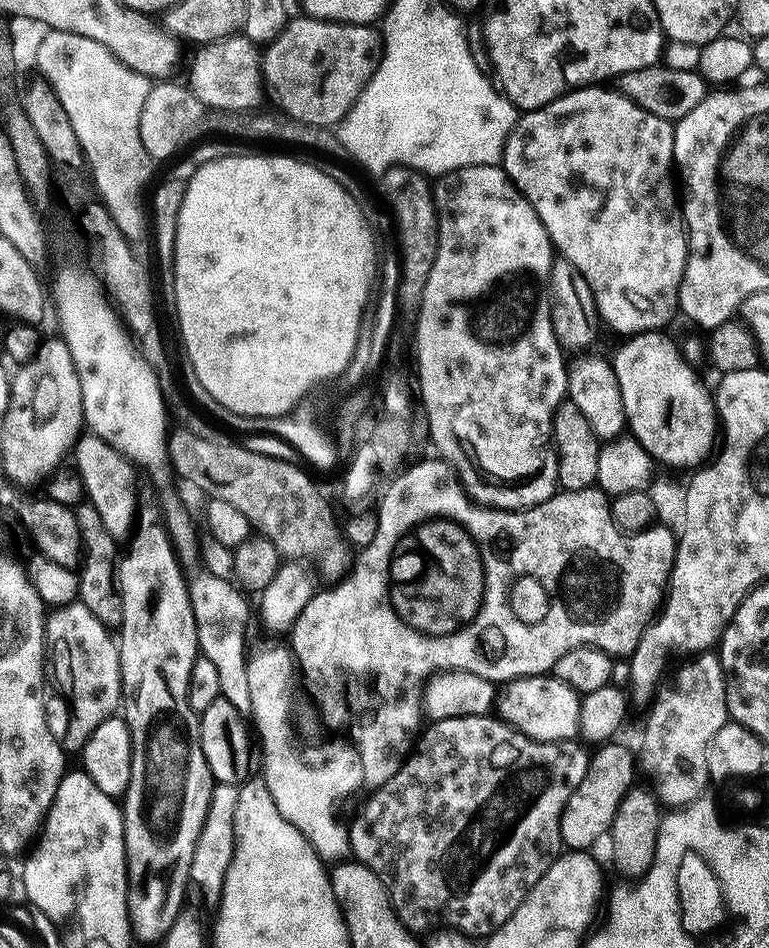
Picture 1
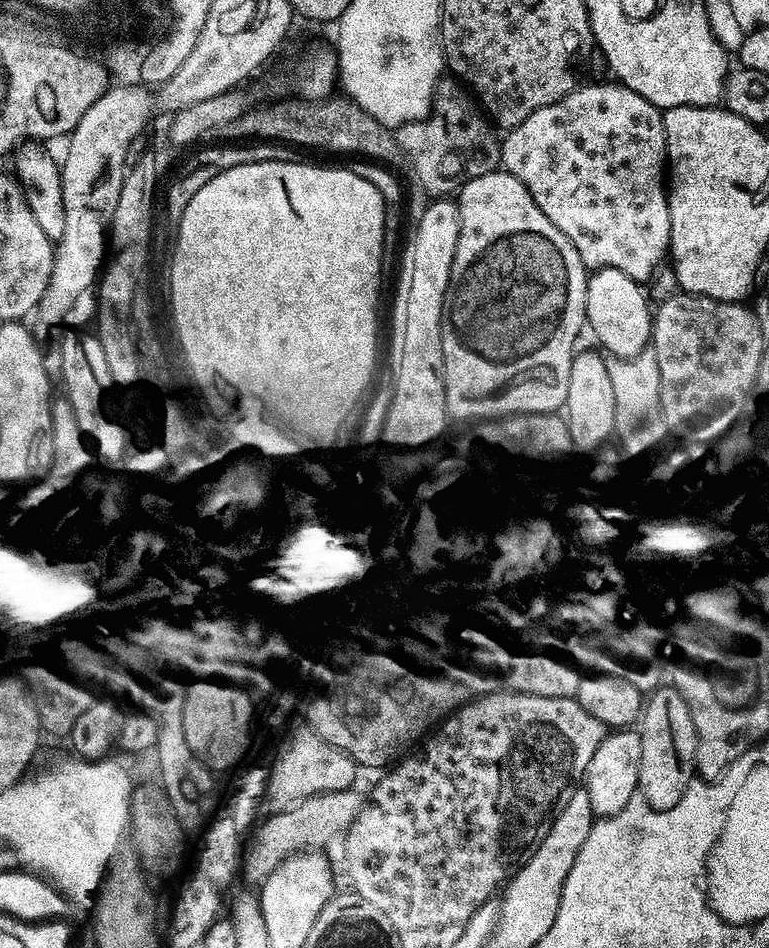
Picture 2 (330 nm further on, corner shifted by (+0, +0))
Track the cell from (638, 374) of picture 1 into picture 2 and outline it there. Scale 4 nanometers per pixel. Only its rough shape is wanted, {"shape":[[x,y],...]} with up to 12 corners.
{"shape":[[597,268],[586,324],[609,357],[649,347],[654,312],[641,281]]}

